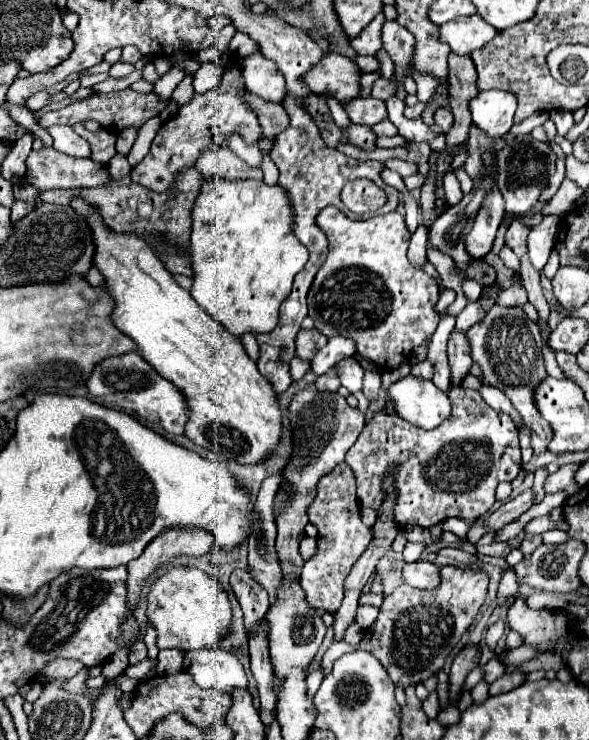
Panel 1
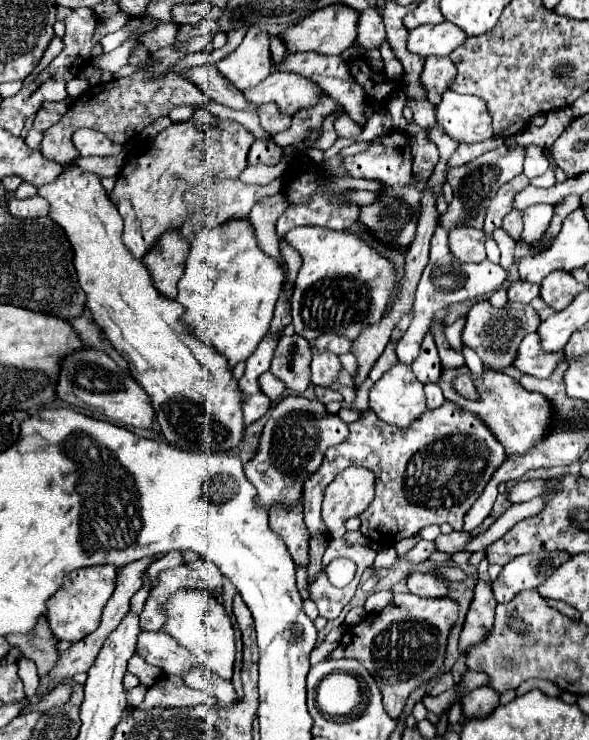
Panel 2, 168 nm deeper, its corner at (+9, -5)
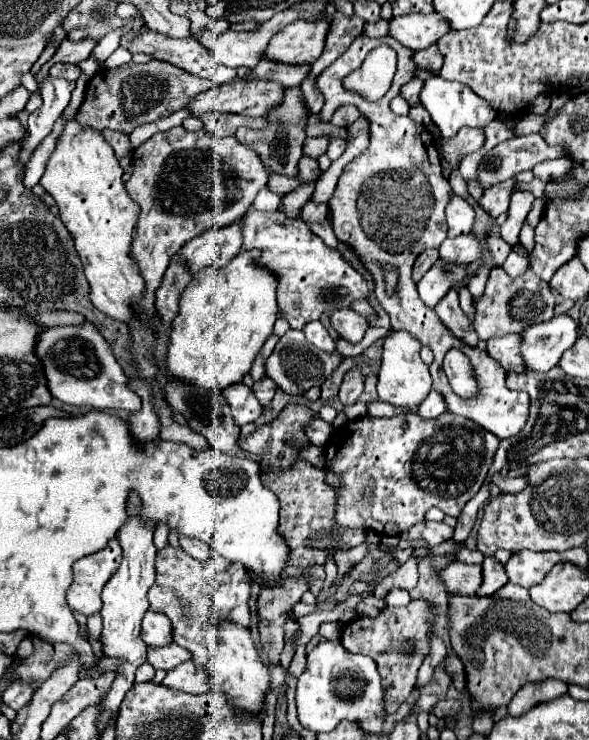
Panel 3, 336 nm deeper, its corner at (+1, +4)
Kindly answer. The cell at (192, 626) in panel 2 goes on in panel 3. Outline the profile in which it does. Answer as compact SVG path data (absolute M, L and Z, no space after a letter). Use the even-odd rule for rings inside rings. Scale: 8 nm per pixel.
M217 621L217 629L221 633L221 661L207 661L205 673L213 683L221 687L229 697L235 699L241 711L257 711L265 705L265 691L269 689L269 669L261 663L257 647L249 631L233 621Z

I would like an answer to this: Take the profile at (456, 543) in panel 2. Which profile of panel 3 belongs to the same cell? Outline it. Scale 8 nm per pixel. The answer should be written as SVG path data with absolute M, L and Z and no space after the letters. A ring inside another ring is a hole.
M423 521L417 525L419 535L433 547L439 545L441 541L449 541L453 539L453 527L449 527L447 523L431 523L431 521Z

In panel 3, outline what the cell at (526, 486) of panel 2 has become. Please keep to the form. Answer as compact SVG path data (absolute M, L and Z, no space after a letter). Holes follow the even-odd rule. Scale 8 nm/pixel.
M500 473L493 475L492 483L494 483L503 493L517 493L521 489L525 489L529 485L526 476L521 475L515 478L502 476Z

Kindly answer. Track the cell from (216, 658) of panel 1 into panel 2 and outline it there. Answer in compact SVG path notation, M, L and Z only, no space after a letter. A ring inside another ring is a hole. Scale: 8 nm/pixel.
M141 632L137 654L149 664L163 668L167 674L183 674L193 666L189 652L185 652L185 648L181 648L167 632Z

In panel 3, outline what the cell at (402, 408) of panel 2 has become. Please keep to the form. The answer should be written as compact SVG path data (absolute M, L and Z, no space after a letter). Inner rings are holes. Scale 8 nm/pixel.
M395 331L385 339L383 361L381 361L379 381L377 381L379 401L391 403L395 407L417 409L421 405L421 401L429 395L431 375L429 375L429 367L419 357L419 349L421 349L421 343L405 331Z

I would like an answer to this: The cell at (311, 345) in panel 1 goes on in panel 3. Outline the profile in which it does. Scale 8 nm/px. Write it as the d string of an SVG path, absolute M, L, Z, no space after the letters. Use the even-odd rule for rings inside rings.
M291 329L279 339L275 351L271 353L271 357L265 363L265 369L267 369L267 375L279 385L279 389L283 389L285 393L291 393L291 395L303 395L313 385L323 385L323 381L333 373L333 369L339 367L341 361L343 361L343 357L339 353L331 353L331 355L323 353L305 339L303 331Z

